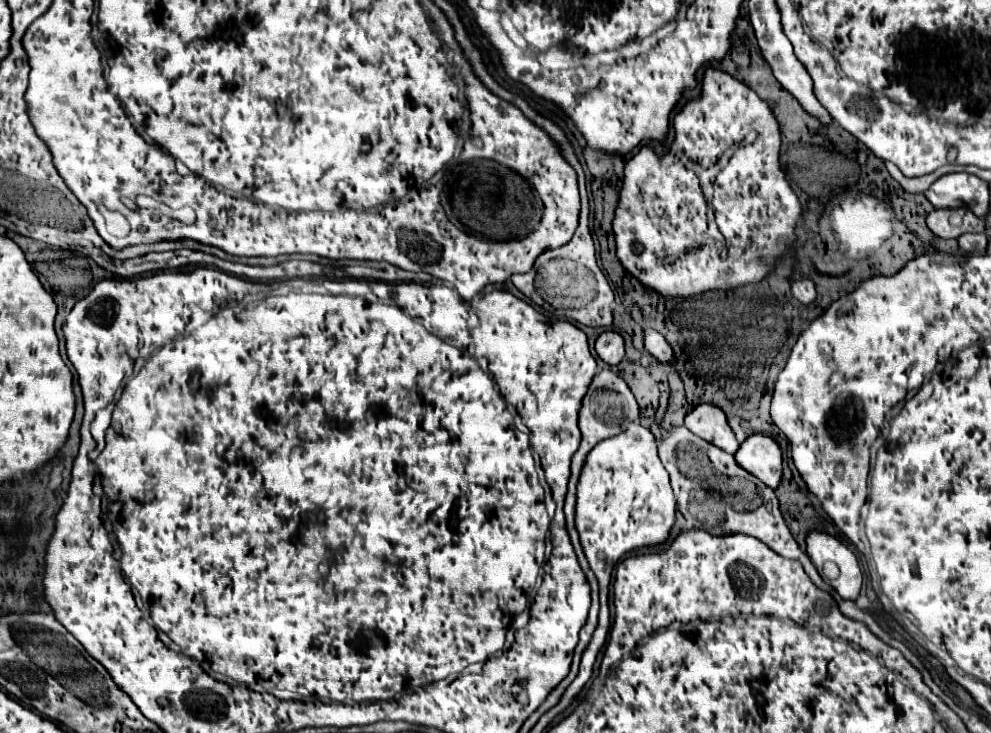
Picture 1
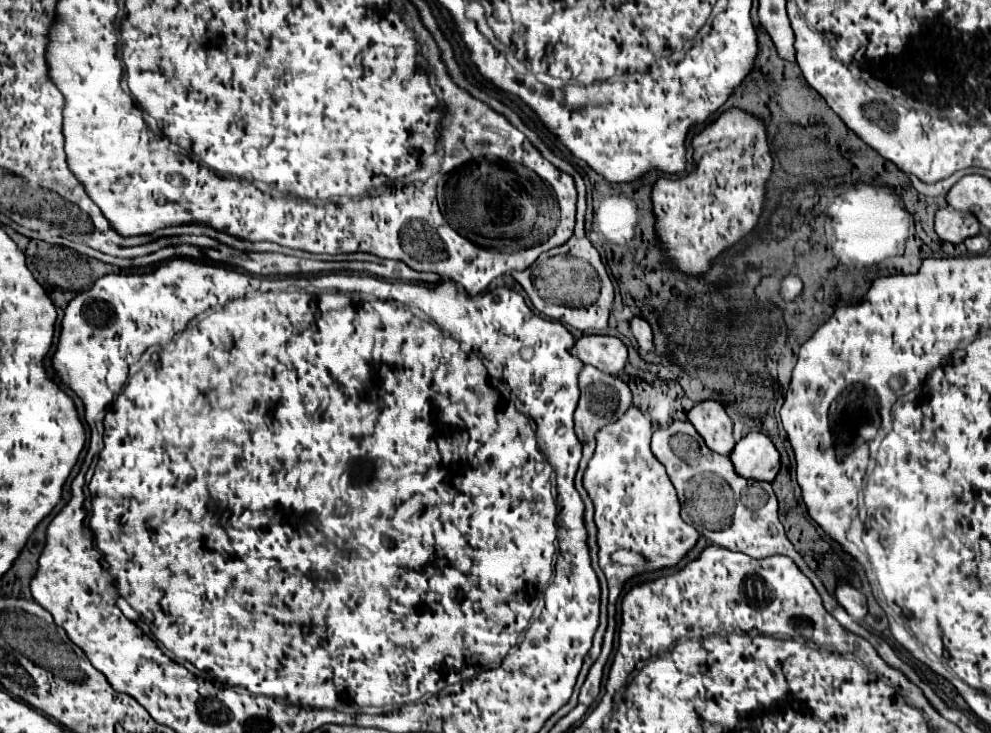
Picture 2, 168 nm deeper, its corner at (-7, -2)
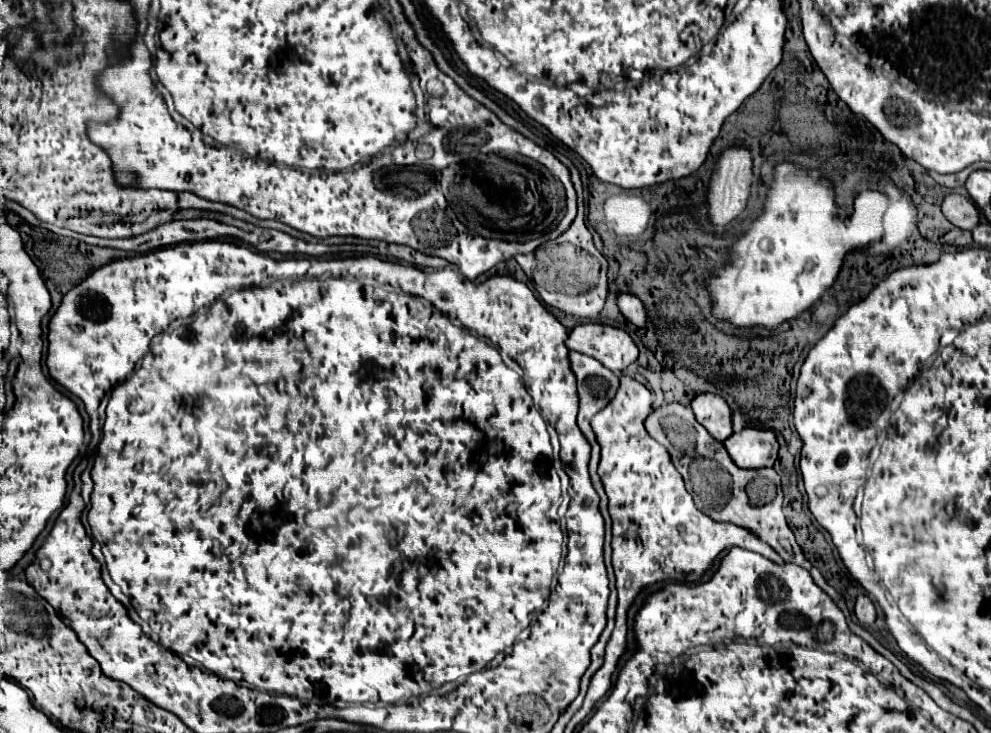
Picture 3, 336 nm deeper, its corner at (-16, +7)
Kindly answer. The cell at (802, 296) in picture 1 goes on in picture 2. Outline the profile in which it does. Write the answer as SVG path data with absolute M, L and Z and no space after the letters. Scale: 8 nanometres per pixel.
M789 273L789 275L783 277L779 293L781 293L781 297L783 297L785 301L793 301L793 299L797 299L797 297L801 295L801 287L803 287L803 281L801 281L797 275Z

